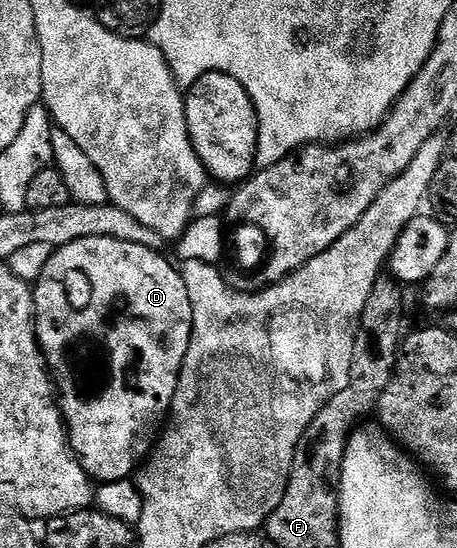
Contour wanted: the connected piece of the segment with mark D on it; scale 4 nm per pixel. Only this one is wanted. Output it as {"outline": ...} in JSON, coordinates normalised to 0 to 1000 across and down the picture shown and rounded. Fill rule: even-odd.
{"outline":[[[199,432],[171,436],[151,447],[133,447],[107,467],[92,485],[92,502],[74,516],[74,584],[79,589],[79,620],[96,646],[120,715],[127,719],[131,752],[147,776],[147,794],[175,850],[193,861],[195,870],[212,880],[269,878],[287,872],[304,858],[311,843],[337,818],[346,797],[346,781],[374,748],[385,703],[394,697],[394,672],[407,655],[407,641],[420,617],[420,562],[416,538],[407,538],[403,500],[357,469],[339,453],[284,443],[267,436],[239,432]]]}

